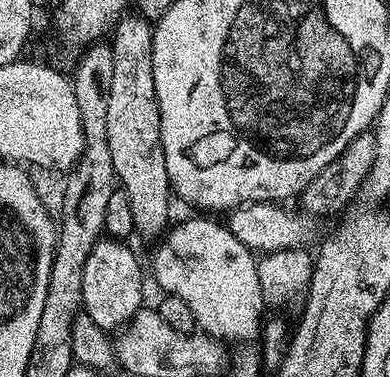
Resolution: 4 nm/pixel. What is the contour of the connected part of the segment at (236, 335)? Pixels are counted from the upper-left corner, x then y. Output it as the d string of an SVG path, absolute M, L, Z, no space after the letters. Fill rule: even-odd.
M196 215L200 217L192 217L189 221L184 221L181 225L173 224L171 228L163 234L160 246L152 253L152 273L150 269L150 277L157 281L158 284L164 288L165 294L177 297L185 301L190 307L190 311L194 311L194 319L196 320L199 332L207 333L209 337L214 337L218 341L225 343L231 343L231 341L252 341L261 336L262 322L265 320L266 314L266 302L262 295L262 283L258 283L258 257L253 250L248 249L244 244L237 239L228 229L227 224L221 223L220 225L216 221L211 221L211 216L208 215Z

